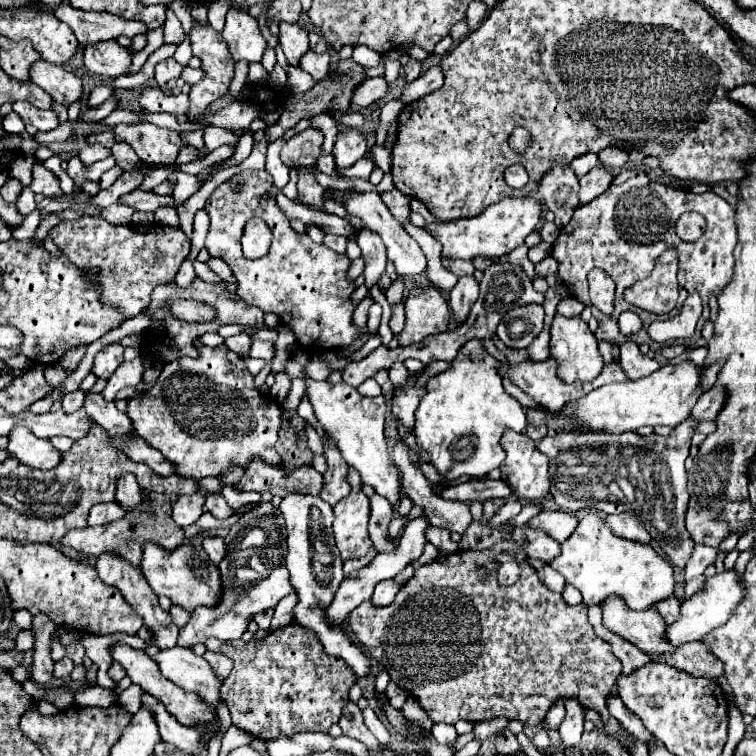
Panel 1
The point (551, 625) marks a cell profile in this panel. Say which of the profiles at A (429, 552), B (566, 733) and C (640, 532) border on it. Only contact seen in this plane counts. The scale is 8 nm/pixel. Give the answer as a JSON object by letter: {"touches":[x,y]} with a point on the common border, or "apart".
{"A":{"touches":[427,563]},"B":{"touches":[576,702]},"C":"apart"}

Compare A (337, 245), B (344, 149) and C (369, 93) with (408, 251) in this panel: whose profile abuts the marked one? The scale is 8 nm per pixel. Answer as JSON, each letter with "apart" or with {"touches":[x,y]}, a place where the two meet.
{"A":"apart","B":"apart","C":"apart"}

